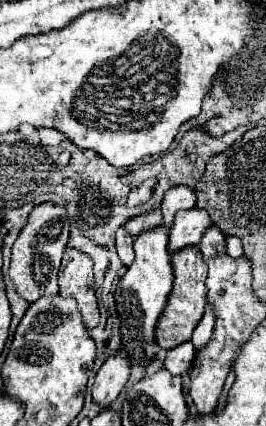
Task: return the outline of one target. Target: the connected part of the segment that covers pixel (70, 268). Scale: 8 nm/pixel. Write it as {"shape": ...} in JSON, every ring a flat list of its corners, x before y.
{"shape":[[67,247,59,269,59,293,63,297,77,299,87,329,93,329,99,323,99,305,95,291,97,287,91,257,79,249]]}

